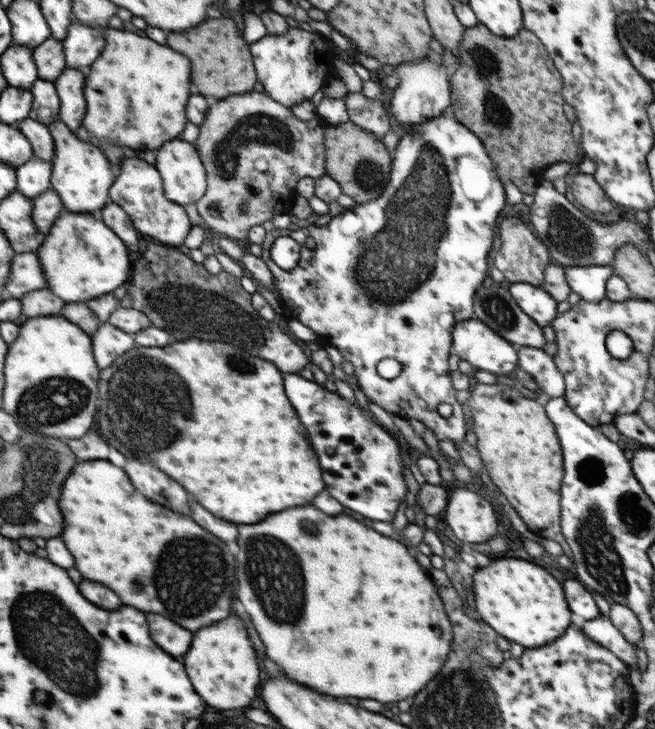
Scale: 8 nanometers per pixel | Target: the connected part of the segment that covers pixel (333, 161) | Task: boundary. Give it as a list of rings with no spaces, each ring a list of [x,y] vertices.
[[[349,120],[325,127],[325,175],[339,186],[342,194],[357,204],[375,200],[382,194],[389,183],[392,159],[393,150],[389,152],[379,137],[375,138],[375,134],[365,132]]]

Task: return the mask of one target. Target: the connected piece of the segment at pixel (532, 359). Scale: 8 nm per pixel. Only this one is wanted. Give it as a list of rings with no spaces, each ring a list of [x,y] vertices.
[[[521,346],[520,366],[537,384],[544,399],[564,396],[564,375],[543,349]]]

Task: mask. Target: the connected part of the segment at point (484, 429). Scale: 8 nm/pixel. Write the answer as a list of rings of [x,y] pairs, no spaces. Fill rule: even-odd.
[[[474,383],[469,398],[466,400],[467,408],[471,412],[471,426],[475,432],[475,446],[479,450],[479,456],[487,468],[487,474],[491,476],[491,482],[499,486],[499,492],[507,498],[507,502],[515,508],[519,518],[525,522],[525,526],[543,538],[549,538],[558,542],[563,550],[563,554],[571,560],[571,549],[565,542],[559,528],[560,508],[559,508],[559,482],[561,482],[561,450],[553,432],[551,422],[547,420],[543,408],[539,402],[533,399],[523,398],[513,387],[494,383],[481,384]]]

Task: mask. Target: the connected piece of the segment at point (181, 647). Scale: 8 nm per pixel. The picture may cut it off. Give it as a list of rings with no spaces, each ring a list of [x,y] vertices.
[[[157,614],[149,616],[149,632],[153,632],[153,640],[157,640],[169,656],[183,656],[191,642],[191,632]]]

